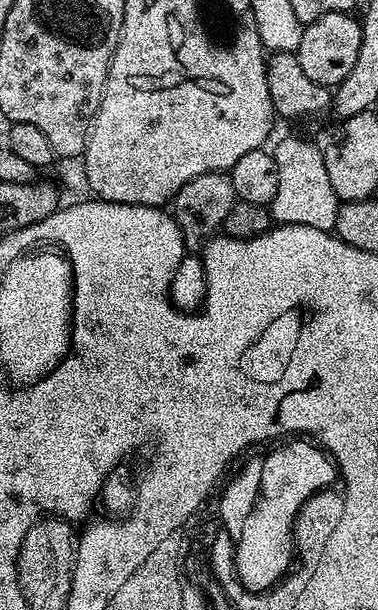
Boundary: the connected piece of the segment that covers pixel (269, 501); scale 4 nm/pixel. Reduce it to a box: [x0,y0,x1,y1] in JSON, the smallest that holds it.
[240,446,332,582]

